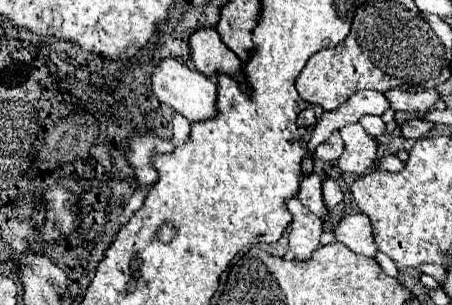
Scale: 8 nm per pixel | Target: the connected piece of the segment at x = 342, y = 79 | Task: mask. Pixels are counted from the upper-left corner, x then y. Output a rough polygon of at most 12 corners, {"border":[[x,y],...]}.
{"border":[[351,29],[321,49],[295,81],[305,101],[335,111],[361,89],[383,93],[383,77]]}

